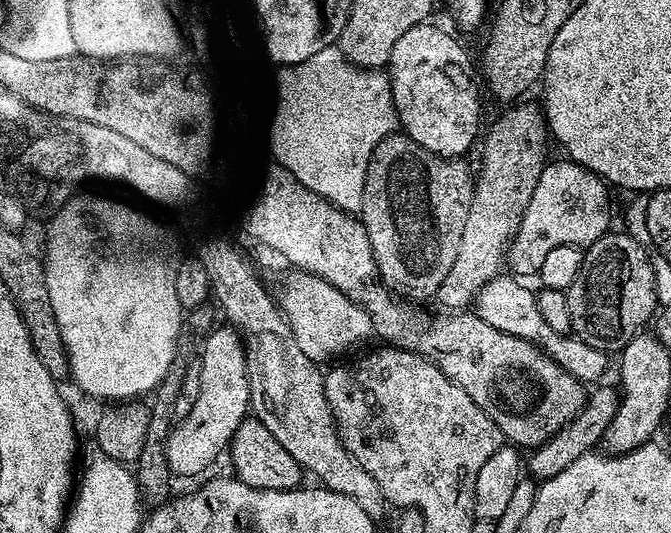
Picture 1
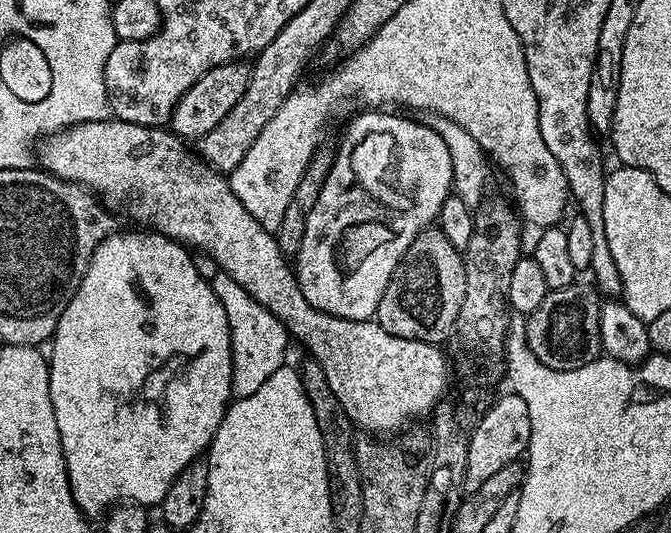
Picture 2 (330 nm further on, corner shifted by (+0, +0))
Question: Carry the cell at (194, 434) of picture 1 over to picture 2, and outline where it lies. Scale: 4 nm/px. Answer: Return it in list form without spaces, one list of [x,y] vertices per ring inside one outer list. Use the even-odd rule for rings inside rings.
[[[364,110],[361,116],[356,116],[348,124],[344,137],[340,140],[340,149],[335,149],[332,157],[332,169],[328,171],[326,182],[318,194],[318,202],[314,202],[314,210],[310,210],[310,218],[306,218],[306,234],[302,234],[302,246],[294,258],[296,281],[300,284],[306,302],[310,302],[320,312],[334,314],[347,320],[370,320],[378,310],[378,302],[382,302],[382,294],[386,294],[386,286],[391,282],[398,262],[410,250],[414,238],[425,228],[437,223],[442,202],[453,195],[452,163],[450,150],[446,150],[446,142],[427,123],[419,124],[416,120],[407,120],[404,116],[395,116],[392,110]]]

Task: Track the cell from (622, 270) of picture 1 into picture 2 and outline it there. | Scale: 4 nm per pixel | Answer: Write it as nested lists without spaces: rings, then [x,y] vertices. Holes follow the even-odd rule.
[[[575,282],[564,289],[549,291],[548,296],[542,298],[542,306],[531,312],[524,322],[526,342],[534,358],[554,370],[574,370],[599,360],[602,353],[597,311],[598,292],[595,287],[587,288],[581,282]]]

